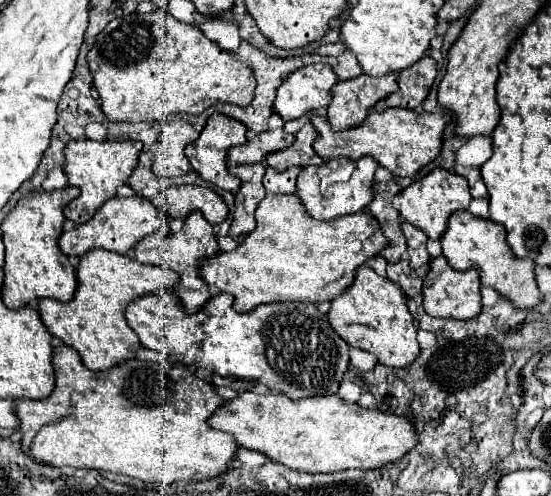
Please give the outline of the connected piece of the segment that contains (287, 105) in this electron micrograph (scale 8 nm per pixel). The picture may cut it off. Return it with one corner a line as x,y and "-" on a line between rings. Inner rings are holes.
314,63
296,69
278,87
274,111
284,119
298,119
312,109
328,107
332,101
330,89
338,83
336,73
326,63

